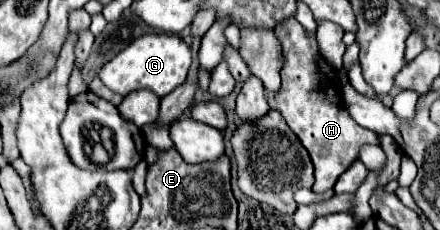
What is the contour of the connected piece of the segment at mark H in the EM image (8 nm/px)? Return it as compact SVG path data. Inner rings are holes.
M287 18L287 22L281 22L281 26L275 28L277 38L283 44L283 54L285 54L285 66L281 70L281 88L279 94L267 94L269 106L271 108L281 108L281 114L285 118L285 122L289 124L289 128L299 134L299 140L303 142L303 146L307 148L313 166L315 166L315 184L313 184L313 192L327 192L333 188L335 180L347 170L347 166L359 158L359 148L363 144L379 144L379 138L375 132L359 126L347 112L347 108L343 104L337 104L337 90L341 90L341 82L335 80L339 78L339 70L335 70L319 52L319 44L315 40L313 34L309 34L295 18Z

